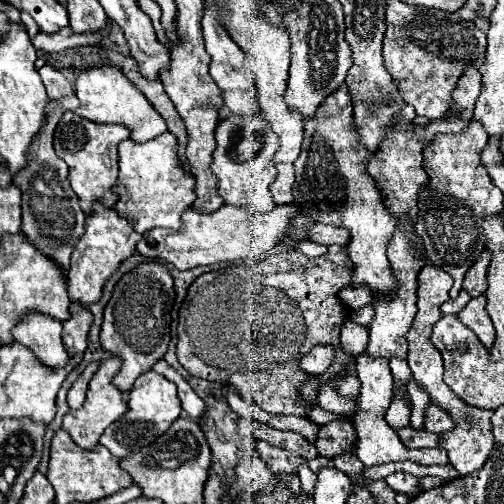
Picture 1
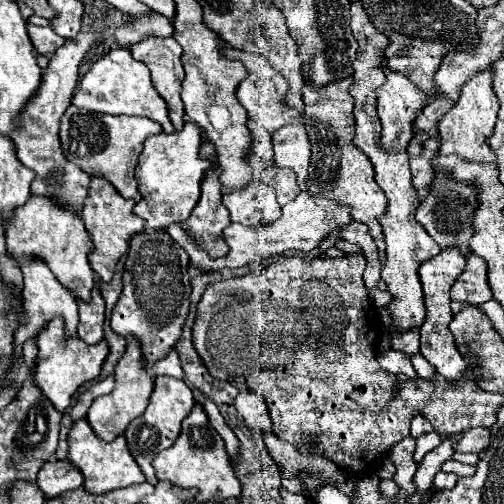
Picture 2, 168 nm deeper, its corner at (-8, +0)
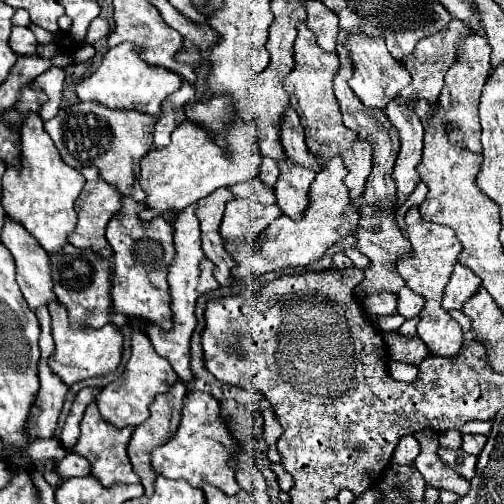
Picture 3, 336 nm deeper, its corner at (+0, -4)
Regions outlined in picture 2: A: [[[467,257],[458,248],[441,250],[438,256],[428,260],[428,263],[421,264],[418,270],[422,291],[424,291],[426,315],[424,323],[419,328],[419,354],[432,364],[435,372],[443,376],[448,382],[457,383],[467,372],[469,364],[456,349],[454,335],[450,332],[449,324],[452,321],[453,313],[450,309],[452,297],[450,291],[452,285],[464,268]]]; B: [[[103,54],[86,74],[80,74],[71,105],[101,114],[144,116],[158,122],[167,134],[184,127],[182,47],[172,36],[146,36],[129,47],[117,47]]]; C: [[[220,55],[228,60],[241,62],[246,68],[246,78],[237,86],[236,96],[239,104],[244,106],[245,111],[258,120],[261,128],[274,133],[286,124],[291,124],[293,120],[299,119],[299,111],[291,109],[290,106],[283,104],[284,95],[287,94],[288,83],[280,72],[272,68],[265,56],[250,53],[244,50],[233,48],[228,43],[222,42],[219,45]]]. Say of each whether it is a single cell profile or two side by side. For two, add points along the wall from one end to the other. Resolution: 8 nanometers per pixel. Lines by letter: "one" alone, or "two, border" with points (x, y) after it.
A: one
B: two, border (129, 47), (131, 54), (149, 71), (151, 84), (166, 104), (167, 115), (175, 130)
C: one

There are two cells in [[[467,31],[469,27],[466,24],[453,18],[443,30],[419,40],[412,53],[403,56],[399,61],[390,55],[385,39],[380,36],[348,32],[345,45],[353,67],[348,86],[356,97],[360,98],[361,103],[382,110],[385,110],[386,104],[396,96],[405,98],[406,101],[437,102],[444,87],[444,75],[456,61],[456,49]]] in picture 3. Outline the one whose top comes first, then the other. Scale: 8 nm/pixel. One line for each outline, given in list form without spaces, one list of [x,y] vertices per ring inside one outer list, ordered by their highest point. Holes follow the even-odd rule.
[[[453,18],[443,30],[419,40],[412,53],[408,53],[407,56],[403,56],[403,59],[398,61],[410,73],[411,83],[406,88],[401,89],[397,96],[405,98],[406,101],[426,100],[437,102],[444,87],[444,75],[456,61],[456,49],[458,49],[461,37],[464,37],[467,31],[469,31],[469,27],[466,24],[463,24],[457,18]]]
[[[348,32],[345,45],[353,67],[348,86],[364,105],[385,110],[386,104],[411,83],[410,73],[390,55],[385,39],[380,36]]]

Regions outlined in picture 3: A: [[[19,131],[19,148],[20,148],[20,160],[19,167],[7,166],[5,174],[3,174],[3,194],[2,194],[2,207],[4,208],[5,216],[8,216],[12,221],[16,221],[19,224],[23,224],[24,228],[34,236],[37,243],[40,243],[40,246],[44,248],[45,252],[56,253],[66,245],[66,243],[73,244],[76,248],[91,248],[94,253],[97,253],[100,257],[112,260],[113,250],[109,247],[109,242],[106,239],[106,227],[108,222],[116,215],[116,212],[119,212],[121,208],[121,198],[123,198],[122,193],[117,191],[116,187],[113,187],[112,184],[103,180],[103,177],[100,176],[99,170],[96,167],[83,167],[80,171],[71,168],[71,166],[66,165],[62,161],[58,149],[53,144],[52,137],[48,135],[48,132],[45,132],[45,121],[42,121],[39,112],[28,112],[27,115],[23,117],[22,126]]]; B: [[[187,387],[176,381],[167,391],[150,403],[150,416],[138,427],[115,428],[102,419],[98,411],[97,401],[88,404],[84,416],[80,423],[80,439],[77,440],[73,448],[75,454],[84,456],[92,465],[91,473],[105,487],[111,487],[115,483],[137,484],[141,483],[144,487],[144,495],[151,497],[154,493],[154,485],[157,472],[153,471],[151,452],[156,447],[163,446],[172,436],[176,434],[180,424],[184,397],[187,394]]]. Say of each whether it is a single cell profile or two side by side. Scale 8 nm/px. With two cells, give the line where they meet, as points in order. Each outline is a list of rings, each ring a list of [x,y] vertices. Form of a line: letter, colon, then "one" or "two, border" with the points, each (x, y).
A: two, border (80, 171), (84, 182), (79, 196), (73, 203), (76, 221), (68, 235), (69, 242)
B: two, border (135, 427), (128, 441), (126, 451), (131, 466), (141, 482)

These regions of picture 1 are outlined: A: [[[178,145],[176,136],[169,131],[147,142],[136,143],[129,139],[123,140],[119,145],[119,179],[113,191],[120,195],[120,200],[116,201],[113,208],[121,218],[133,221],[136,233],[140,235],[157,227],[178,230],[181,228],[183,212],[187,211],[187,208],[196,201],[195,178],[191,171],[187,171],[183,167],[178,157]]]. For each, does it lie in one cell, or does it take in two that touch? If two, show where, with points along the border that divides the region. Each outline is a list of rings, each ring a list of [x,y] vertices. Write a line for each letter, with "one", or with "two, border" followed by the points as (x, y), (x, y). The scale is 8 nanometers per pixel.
A: one

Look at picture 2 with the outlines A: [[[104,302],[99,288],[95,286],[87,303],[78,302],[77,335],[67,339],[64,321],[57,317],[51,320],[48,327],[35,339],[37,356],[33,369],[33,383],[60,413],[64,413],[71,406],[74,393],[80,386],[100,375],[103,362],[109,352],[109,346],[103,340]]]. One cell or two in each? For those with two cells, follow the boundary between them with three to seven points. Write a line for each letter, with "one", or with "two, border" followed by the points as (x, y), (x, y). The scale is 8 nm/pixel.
A: two, border (77, 334), (86, 343), (92, 344), (102, 340)

